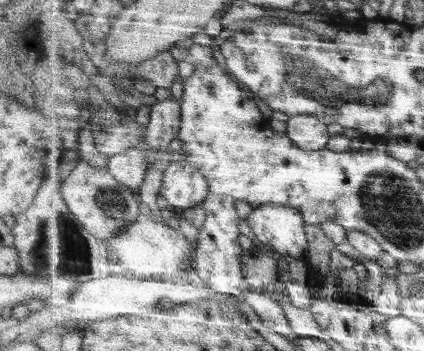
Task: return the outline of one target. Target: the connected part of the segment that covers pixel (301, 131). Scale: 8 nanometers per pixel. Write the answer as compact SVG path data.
M312 114L291 116L288 125L286 134L302 149L318 151L329 147L330 140L333 139L328 133L326 122Z

